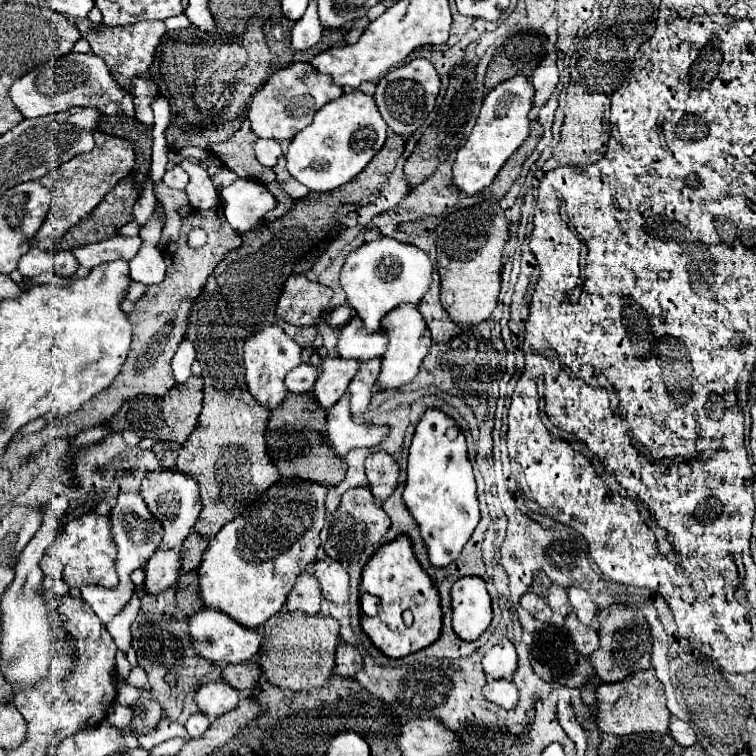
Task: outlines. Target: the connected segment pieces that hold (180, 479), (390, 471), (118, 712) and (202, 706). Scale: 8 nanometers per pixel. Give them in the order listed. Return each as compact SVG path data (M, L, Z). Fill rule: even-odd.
M159 469L159 471L149 473L143 479L139 493L143 495L143 501L147 503L147 509L151 511L151 515L163 525L161 549L179 549L185 537L193 531L193 525L197 523L199 511L201 511L201 501L199 501L199 491L197 491L195 481L187 475Z
M375 451L375 453L369 453L365 459L365 475L375 501L383 503L397 487L399 465L385 451Z
M119 703L109 705L107 721L109 721L111 725L121 727L121 729L125 729L127 733L131 733L131 731L129 731L129 721L131 721L131 717L133 717L133 709L131 709L131 707L125 707L125 705L119 705Z
M215 681L215 683L203 683L195 691L195 703L199 713L207 715L209 719L215 719L239 703L237 691L231 689L225 681Z

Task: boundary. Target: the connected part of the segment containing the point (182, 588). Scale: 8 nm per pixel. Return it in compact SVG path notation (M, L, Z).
M191 571L191 573L183 573L179 577L179 581L175 583L175 601L177 601L177 607L181 609L183 615L193 615L201 609L201 599L199 599L199 591L197 591L197 573Z

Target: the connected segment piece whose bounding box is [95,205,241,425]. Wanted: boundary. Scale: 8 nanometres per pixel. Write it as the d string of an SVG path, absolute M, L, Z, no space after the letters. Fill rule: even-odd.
M221 205L211 207L207 211L191 209L187 217L181 219L181 237L173 243L163 247L163 257L167 263L165 279L159 285L149 285L147 293L135 303L133 311L127 313L127 319L133 325L133 343L129 357L115 377L115 381L103 391L95 395L95 425L111 419L121 405L137 395L155 395L161 397L176 385L171 375L171 359L177 351L179 341L183 341L183 333L187 329L187 315L191 311L193 299L201 293L207 277L213 273L217 263L233 249L241 245L239 233L231 229L227 219L223 217ZM193 227L201 227L207 231L207 243L201 249L191 249L187 245L187 233Z

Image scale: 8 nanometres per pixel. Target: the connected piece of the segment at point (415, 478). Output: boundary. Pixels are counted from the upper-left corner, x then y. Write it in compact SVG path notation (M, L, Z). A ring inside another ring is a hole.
M427 409L413 433L403 501L419 527L431 565L447 567L453 563L479 523L479 501L465 437L455 421L439 409Z

